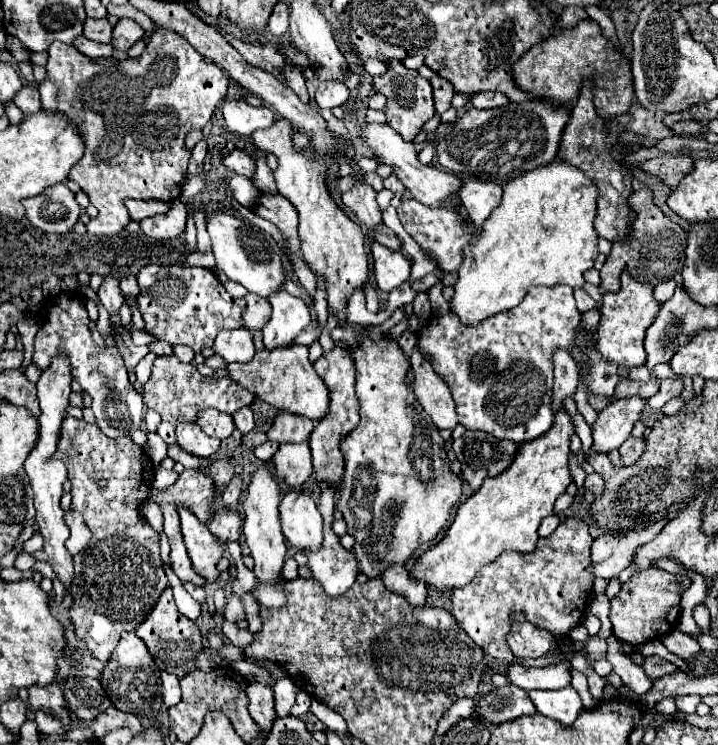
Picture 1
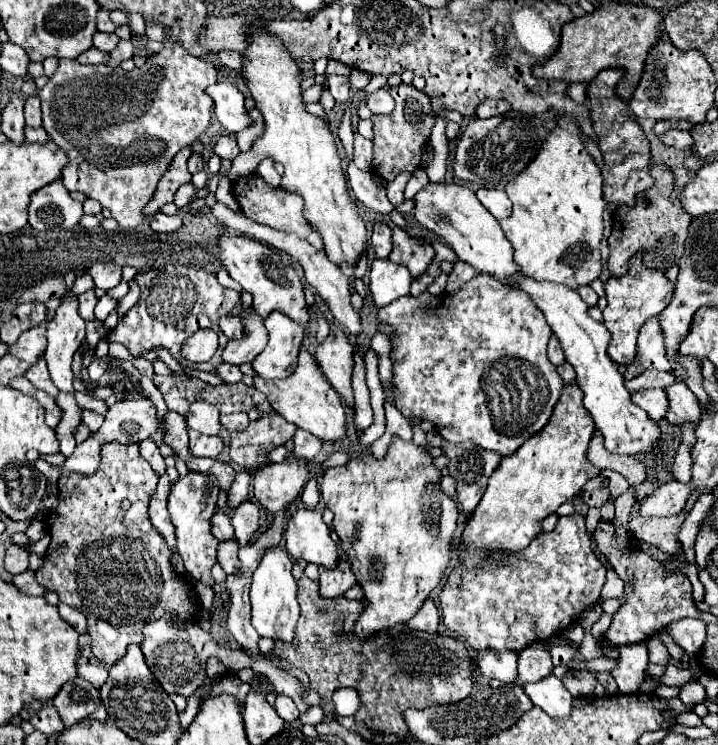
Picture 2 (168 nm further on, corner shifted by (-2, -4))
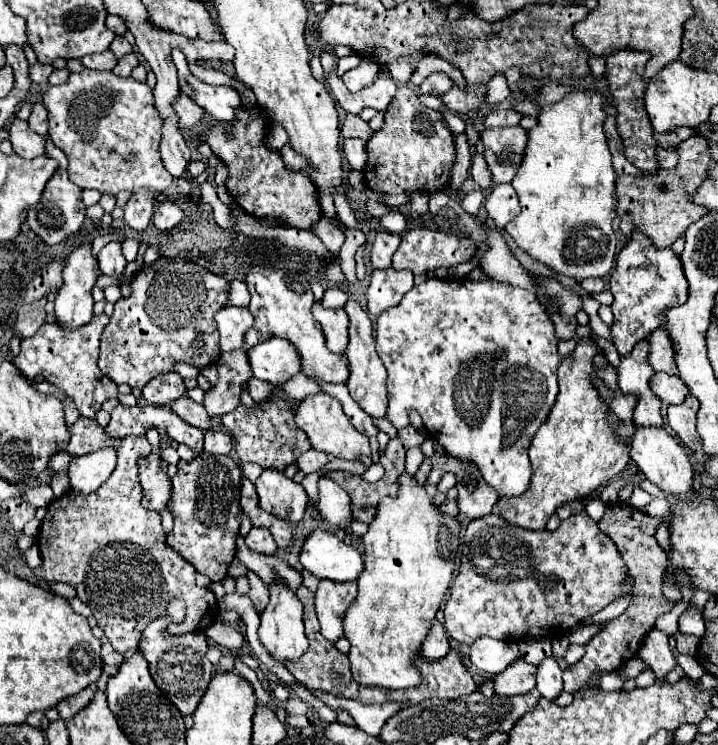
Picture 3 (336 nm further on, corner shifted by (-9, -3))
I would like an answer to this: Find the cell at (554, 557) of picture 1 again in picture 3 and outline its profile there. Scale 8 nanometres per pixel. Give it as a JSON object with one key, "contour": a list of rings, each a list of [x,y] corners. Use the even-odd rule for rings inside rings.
{"contour":[[[586,512],[562,520],[554,532],[518,530],[518,526],[510,526],[498,518],[498,514],[488,514],[486,518],[472,520],[462,536],[462,562],[444,606],[444,626],[454,640],[464,644],[474,644],[480,636],[498,640],[520,640],[524,636],[554,638],[618,598],[622,594],[624,572],[624,560],[614,542],[600,532],[598,524]]]}

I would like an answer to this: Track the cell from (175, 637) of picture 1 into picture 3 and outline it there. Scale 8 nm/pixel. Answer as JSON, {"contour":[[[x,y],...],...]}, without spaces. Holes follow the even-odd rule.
{"contour":[[[160,616],[154,622],[150,622],[144,628],[142,640],[140,640],[140,652],[150,664],[150,674],[158,688],[170,698],[170,702],[186,716],[192,714],[204,696],[210,680],[212,680],[212,664],[204,660],[206,650],[208,650],[208,638],[206,634],[168,634],[166,632],[168,618]]]}

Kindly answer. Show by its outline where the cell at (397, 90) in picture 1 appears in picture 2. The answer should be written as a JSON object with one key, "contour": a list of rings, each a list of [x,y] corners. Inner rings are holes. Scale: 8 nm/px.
{"contour":[[[399,85],[389,89],[395,99],[395,109],[391,115],[373,115],[373,173],[391,183],[403,171],[415,171],[421,163],[421,149],[429,141],[431,127],[435,123],[435,115],[431,113],[429,97],[423,91],[413,89],[411,85]]]}

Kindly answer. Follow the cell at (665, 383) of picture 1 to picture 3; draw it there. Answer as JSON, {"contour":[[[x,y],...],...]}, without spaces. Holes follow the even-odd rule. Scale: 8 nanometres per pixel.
{"contour":[[[688,396],[678,406],[668,406],[668,424],[678,434],[678,438],[688,446],[694,454],[702,454],[702,438],[696,430],[696,414],[698,414],[698,400]]]}

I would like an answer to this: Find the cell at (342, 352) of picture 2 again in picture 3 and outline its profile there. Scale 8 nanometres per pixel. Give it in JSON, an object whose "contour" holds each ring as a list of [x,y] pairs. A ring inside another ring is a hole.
{"contour":[[[314,302],[312,312],[314,312],[314,318],[322,324],[328,350],[334,354],[346,354],[346,350],[348,350],[348,316],[346,316],[344,308],[326,310],[320,306],[320,302]]]}

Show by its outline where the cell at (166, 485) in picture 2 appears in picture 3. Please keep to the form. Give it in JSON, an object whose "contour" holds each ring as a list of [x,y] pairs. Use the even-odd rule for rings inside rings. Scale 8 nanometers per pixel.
{"contour":[[[148,454],[140,466],[140,482],[144,488],[144,506],[148,510],[168,510],[170,500],[170,478],[162,472],[156,454]]]}

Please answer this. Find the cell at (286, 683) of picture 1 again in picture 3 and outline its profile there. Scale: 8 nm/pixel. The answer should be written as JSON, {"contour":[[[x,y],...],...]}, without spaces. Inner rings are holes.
{"contour":[[[294,696],[284,702],[284,708],[286,708],[286,712],[288,712],[290,716],[302,716],[302,714],[308,712],[308,706],[306,706],[300,698],[294,698]]]}

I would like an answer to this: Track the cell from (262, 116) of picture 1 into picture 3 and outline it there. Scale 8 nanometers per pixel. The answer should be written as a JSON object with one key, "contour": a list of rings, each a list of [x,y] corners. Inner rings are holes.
{"contour":[[[174,48],[172,50],[172,60],[178,68],[178,78],[180,78],[180,90],[194,98],[208,114],[212,114],[220,122],[234,122],[236,118],[236,108],[242,106],[240,92],[232,86],[210,86],[204,84],[202,80],[194,78],[192,72],[188,70],[184,52]]]}

